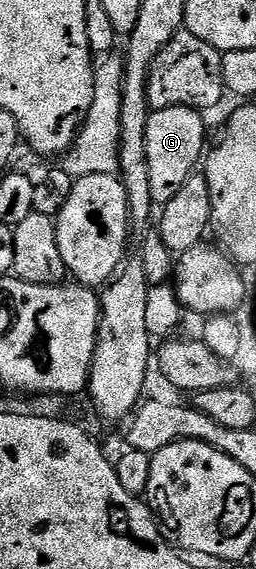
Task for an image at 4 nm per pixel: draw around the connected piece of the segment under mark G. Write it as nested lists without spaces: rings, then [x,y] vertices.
[[[169,107],[150,112],[144,142],[148,144],[148,177],[152,180],[155,204],[165,205],[172,201],[172,197],[184,189],[184,181],[199,170],[207,150],[206,123],[202,119],[205,119],[203,112],[191,107]]]

